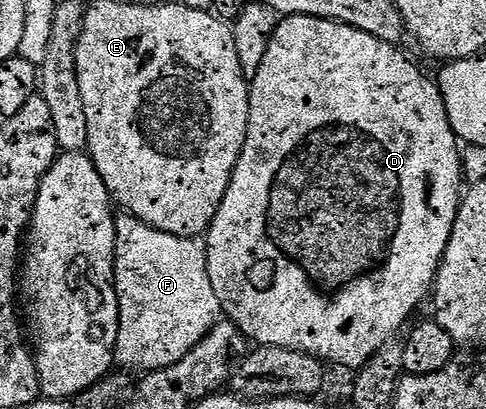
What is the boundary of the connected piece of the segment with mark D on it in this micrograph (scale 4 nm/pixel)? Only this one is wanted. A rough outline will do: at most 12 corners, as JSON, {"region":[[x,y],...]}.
{"region":[[284,16],[206,233],[249,341],[359,370],[462,199],[435,79]]}

